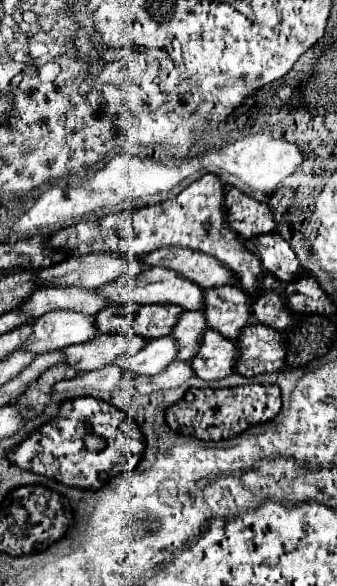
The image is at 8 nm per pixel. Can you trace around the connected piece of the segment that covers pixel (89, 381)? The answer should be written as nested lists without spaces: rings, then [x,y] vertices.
[[[116,364],[94,370],[94,372],[84,372],[82,376],[76,376],[72,380],[58,382],[54,386],[54,392],[80,390],[80,388],[92,388],[92,390],[100,390],[100,392],[120,392],[120,388],[116,388],[116,374],[120,374],[120,372],[124,372],[124,370]]]

